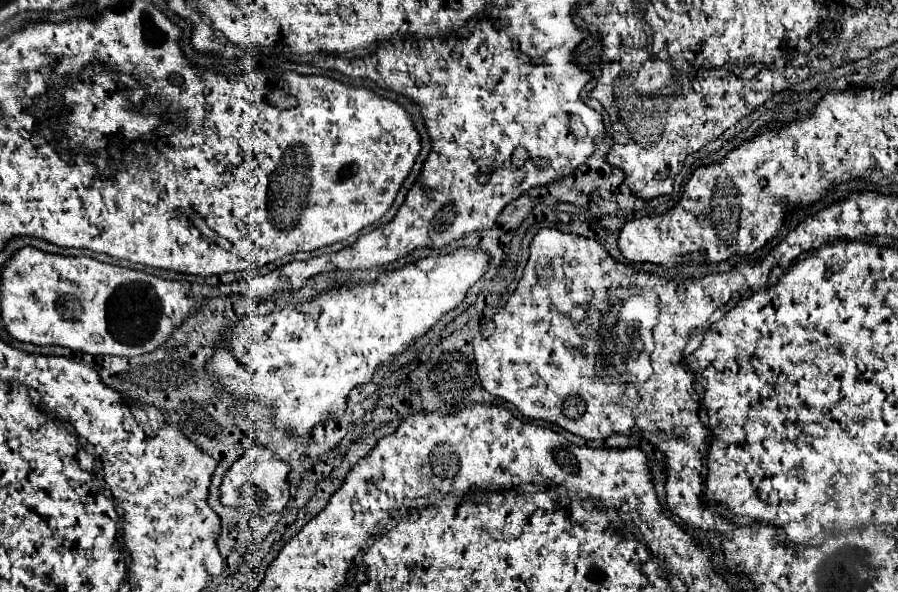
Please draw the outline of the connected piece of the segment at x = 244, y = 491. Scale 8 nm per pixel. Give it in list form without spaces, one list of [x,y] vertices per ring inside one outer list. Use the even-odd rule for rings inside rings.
[[[264,445],[250,447],[224,475],[224,481],[220,485],[222,497],[220,501],[230,507],[246,507],[256,503],[256,517],[266,517],[270,513],[282,511],[290,499],[288,493],[288,477],[290,465],[282,461],[274,451],[266,449]]]

